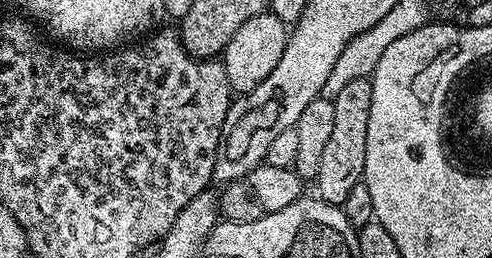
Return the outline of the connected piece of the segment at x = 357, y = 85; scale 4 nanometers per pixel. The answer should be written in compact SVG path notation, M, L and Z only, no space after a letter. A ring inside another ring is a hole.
M370 78L351 81L349 85L343 86L341 93L337 93L335 99L331 100L333 105L333 133L329 142L325 145L325 153L321 156L321 165L317 176L319 183L318 198L327 203L342 205L345 197L353 190L353 185L360 183L365 169L365 133L369 133L369 105L373 105L373 89Z

